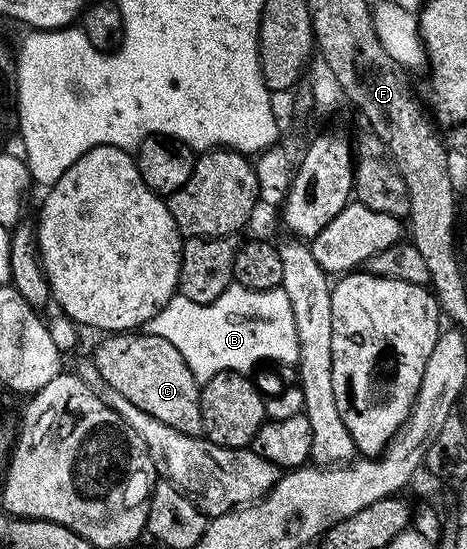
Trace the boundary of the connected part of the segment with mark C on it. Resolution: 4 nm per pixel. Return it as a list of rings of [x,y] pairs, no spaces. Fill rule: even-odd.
[[[113,332],[102,338],[105,339],[98,344],[97,351],[91,354],[91,361],[97,366],[102,383],[108,389],[119,392],[119,396],[131,400],[135,408],[147,412],[147,416],[155,416],[159,424],[167,424],[167,428],[175,428],[175,432],[194,436],[202,433],[201,386],[191,372],[189,362],[179,356],[179,348],[175,348],[175,344],[163,340],[163,336],[148,332]]]

